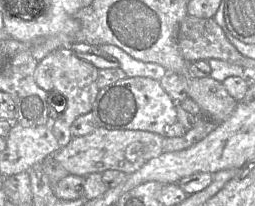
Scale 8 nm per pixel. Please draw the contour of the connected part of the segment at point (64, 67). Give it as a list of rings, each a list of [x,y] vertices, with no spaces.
[[[71,47],[54,50],[38,62],[35,81],[47,92],[56,91],[67,100],[64,112],[55,120],[50,121],[52,132],[60,148],[66,146],[72,139],[71,126],[73,122],[84,114],[92,111],[93,104],[99,92],[97,85],[98,69],[88,61],[78,58]]]

